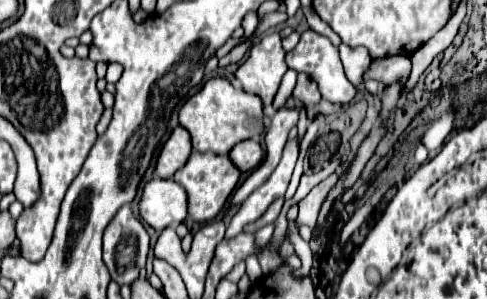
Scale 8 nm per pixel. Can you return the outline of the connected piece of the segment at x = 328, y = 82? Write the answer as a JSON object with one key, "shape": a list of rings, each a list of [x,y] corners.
{"shape":[[[306,29],[302,35],[300,35],[300,43],[286,55],[286,63],[290,69],[296,69],[296,71],[304,71],[308,73],[318,85],[320,85],[320,93],[324,99],[332,101],[332,103],[346,103],[346,101],[352,101],[354,95],[356,95],[356,89],[352,87],[352,83],[346,79],[344,75],[344,67],[342,67],[342,61],[338,57],[338,51],[336,47],[330,43],[328,37],[312,31],[312,29]]]}

